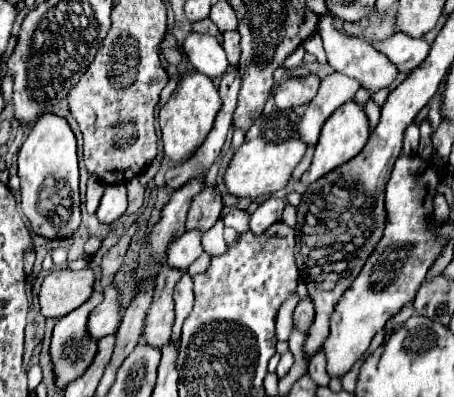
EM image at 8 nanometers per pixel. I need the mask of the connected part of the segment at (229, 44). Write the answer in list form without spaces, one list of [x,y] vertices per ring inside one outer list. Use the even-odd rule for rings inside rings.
[[[232,30],[232,32],[224,32],[222,38],[224,38],[222,46],[228,54],[228,62],[230,62],[230,66],[236,66],[238,58],[240,58],[240,34],[236,30]]]

